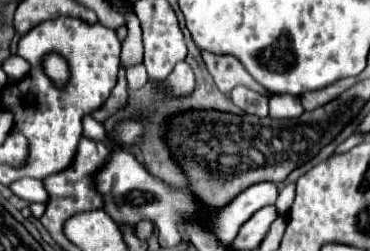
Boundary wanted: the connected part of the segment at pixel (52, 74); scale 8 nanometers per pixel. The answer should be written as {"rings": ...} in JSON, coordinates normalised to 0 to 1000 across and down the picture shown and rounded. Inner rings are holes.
{"rings":[[[154,207],[122,215],[116,239],[111,239],[111,263],[116,263],[116,287],[127,287],[127,303],[138,311],[138,327],[154,351],[176,351],[181,343],[192,295],[186,295],[186,255],[165,215],[154,215]]]}

